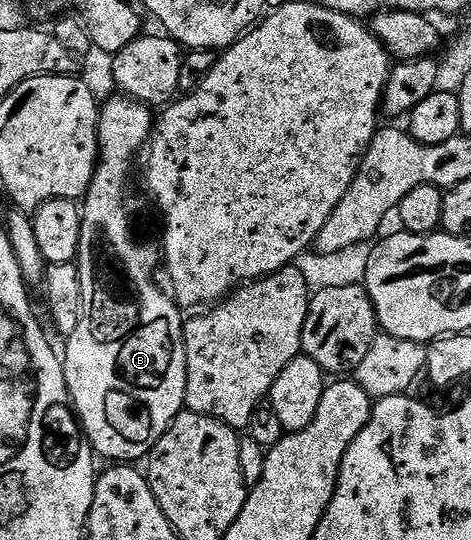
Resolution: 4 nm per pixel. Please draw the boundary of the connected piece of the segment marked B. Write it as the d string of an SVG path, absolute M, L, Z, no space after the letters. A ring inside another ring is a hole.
M115 95L112 101L103 101L99 110L99 164L95 166L95 174L91 180L91 186L87 188L86 197L81 201L81 243L79 244L79 256L77 264L81 275L81 295L83 296L83 310L77 323L77 331L73 331L66 338L67 354L62 354L61 360L65 371L65 383L71 396L71 405L79 424L83 427L84 438L92 450L100 458L108 457L111 463L139 463L150 454L151 448L159 442L161 435L175 421L178 413L184 412L185 383L187 382L187 352L183 342L183 326L185 317L182 317L180 306L173 300L170 292L162 293L155 282L155 272L161 269L161 245L158 240L146 241L135 234L135 209L131 206L131 189L127 186L127 176L131 173L131 160L140 156L141 150L150 142L153 132L153 113L146 105L139 101L132 101L129 97Z

